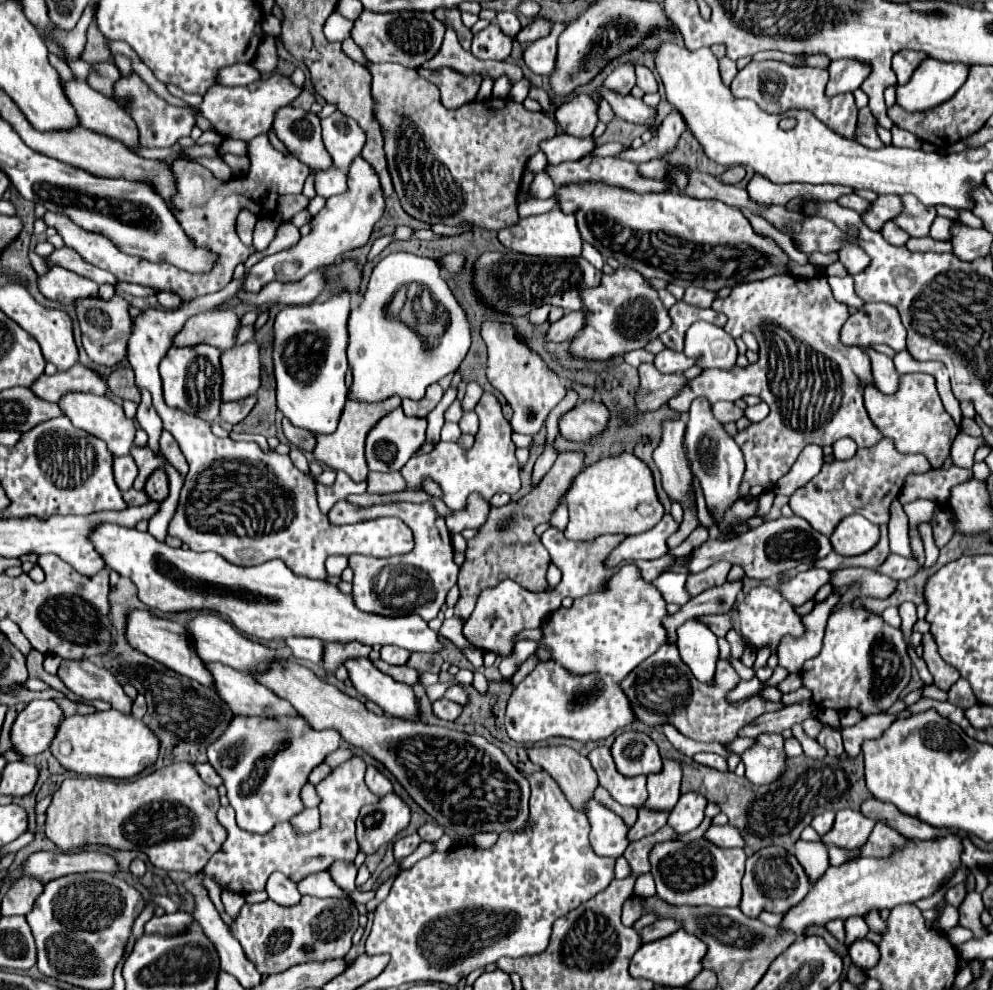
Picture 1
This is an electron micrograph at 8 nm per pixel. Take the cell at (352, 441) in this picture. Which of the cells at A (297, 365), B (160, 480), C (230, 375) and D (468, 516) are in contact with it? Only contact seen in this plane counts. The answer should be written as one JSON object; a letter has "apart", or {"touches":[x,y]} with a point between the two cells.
{"A":{"touches":[337,423]},"B":"apart","C":"apart","D":"apart"}

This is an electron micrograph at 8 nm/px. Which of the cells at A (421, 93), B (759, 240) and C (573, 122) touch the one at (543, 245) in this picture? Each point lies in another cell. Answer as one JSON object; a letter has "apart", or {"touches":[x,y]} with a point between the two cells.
{"A":{"touches":[509,225]},"B":{"touches":[576,222]},"C":"apart"}

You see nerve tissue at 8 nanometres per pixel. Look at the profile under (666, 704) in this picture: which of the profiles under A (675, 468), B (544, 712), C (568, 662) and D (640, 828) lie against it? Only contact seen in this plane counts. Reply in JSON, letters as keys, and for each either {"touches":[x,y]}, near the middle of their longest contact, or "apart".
{"A":"apart","B":{"touches":[628,701]},"C":{"touches":[643,661]},"D":"apart"}

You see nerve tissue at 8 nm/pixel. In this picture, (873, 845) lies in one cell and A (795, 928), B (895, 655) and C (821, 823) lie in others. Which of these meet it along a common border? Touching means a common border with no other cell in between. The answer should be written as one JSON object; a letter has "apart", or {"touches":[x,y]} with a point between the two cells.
{"A":{"touches":[887,855]},"B":"apart","C":"apart"}

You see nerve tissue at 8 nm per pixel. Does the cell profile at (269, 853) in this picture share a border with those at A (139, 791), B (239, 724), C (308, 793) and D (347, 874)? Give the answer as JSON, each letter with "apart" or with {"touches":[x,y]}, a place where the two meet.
{"A":{"touches":[221,824]},"B":{"touches":[250,830]},"C":{"touches":[317,795]},"D":{"touches":[343,862]}}

